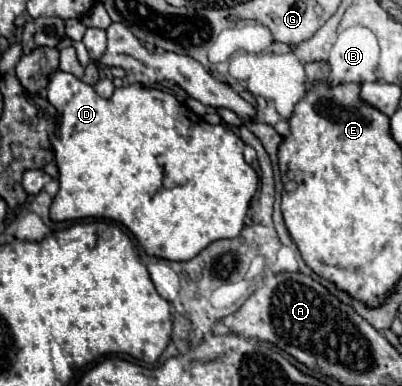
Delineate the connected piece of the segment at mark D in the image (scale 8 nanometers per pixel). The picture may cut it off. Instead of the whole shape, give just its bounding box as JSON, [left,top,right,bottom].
[48,70,258,260]

